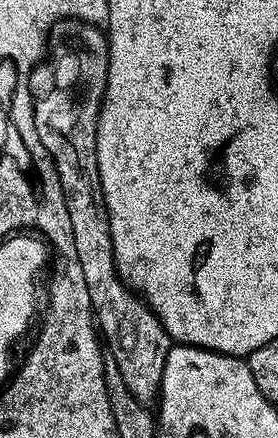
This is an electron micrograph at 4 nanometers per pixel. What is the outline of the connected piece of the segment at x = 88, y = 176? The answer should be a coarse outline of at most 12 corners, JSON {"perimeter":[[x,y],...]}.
{"perimeter":[[53,24],[28,73],[90,290],[126,390],[160,395],[168,332],[116,269],[96,131],[97,25]]}

